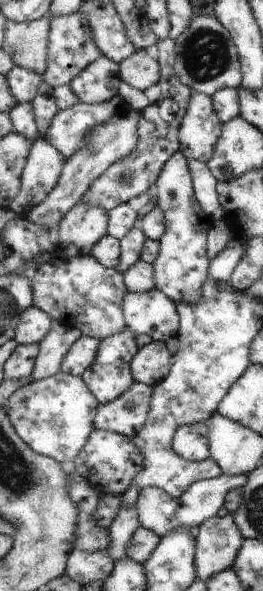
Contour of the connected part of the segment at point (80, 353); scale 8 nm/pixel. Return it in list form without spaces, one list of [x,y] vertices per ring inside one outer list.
[[[84,335],[64,361],[63,372],[83,377],[98,362],[102,343],[101,340]]]

